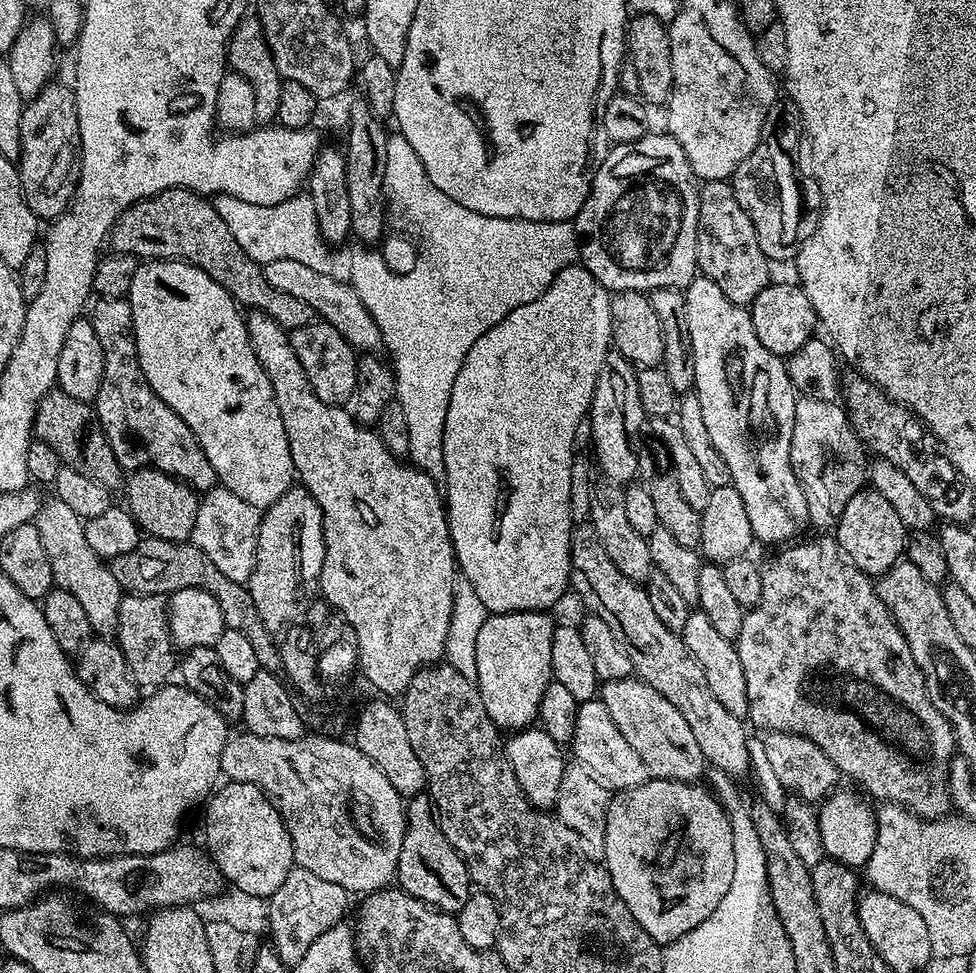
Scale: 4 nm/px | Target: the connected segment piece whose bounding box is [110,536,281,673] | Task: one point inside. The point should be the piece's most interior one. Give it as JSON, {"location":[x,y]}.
{"location":[156,567]}

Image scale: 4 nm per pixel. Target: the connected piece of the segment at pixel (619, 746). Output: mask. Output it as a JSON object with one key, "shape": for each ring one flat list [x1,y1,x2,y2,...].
{"shape":[[599,698,579,701,571,751,576,755,573,756,575,763,587,766,609,789,633,788,645,784,650,778,646,762,642,762,642,758,638,758,638,750,634,750,634,746,622,738,618,726,614,726,614,718,610,718,610,710,606,710,603,700]]}

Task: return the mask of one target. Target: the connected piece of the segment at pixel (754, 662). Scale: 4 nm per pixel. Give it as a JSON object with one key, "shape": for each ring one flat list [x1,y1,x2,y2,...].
{"shape":[[820,534,817,540,808,540,805,544,792,542,781,547,777,556,763,561,760,573,762,574,762,598,747,609,742,622,742,634,734,641,738,650,738,658,742,658,742,672,746,674,746,696,748,698,749,721,761,724,764,730,774,732,791,732,794,736,810,738,834,762,837,773,857,780,876,802,901,804,908,808,915,816,923,820,939,820,949,815,953,807,952,795,948,793,948,766,957,755,956,739,952,727,946,717,930,702,926,682,918,662,914,662,914,654,902,634,902,630,894,622,894,618,886,610,886,606,878,598,875,583,860,568,854,566,850,554,842,550,835,535]]}

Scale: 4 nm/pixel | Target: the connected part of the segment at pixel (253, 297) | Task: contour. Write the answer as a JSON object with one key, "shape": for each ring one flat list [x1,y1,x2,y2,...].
{"shape":[[187,188,160,191,128,207,112,228,110,246,115,252,130,253,144,260,182,259,193,264,208,273,241,307,270,314,289,332,315,319,315,312,308,303,292,294,282,294,266,282,263,267,235,241,215,205]]}

